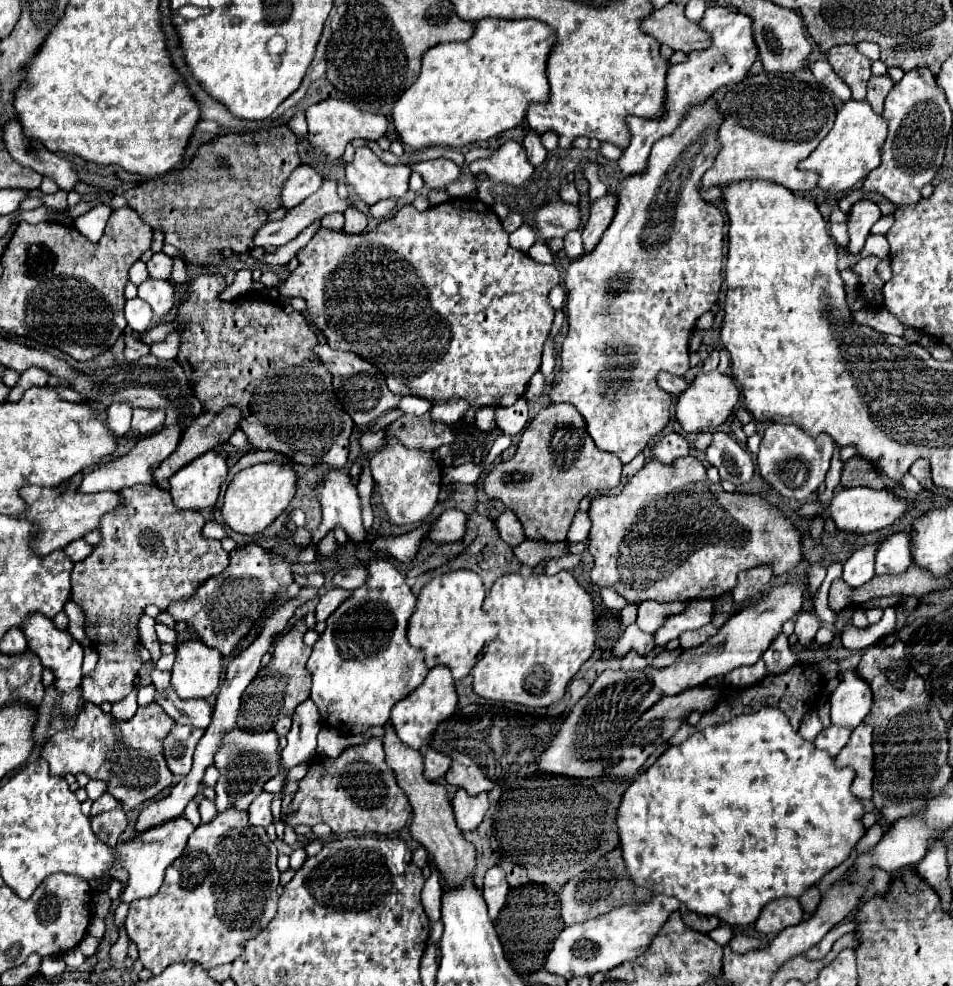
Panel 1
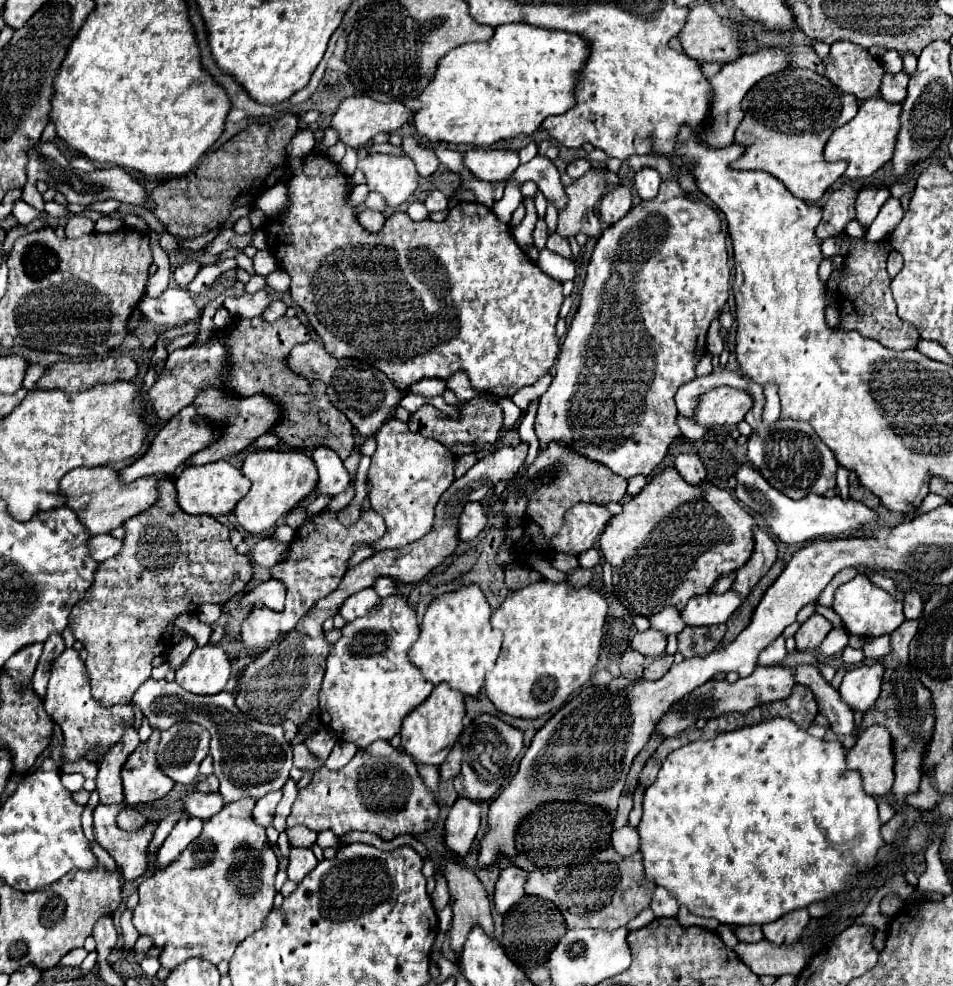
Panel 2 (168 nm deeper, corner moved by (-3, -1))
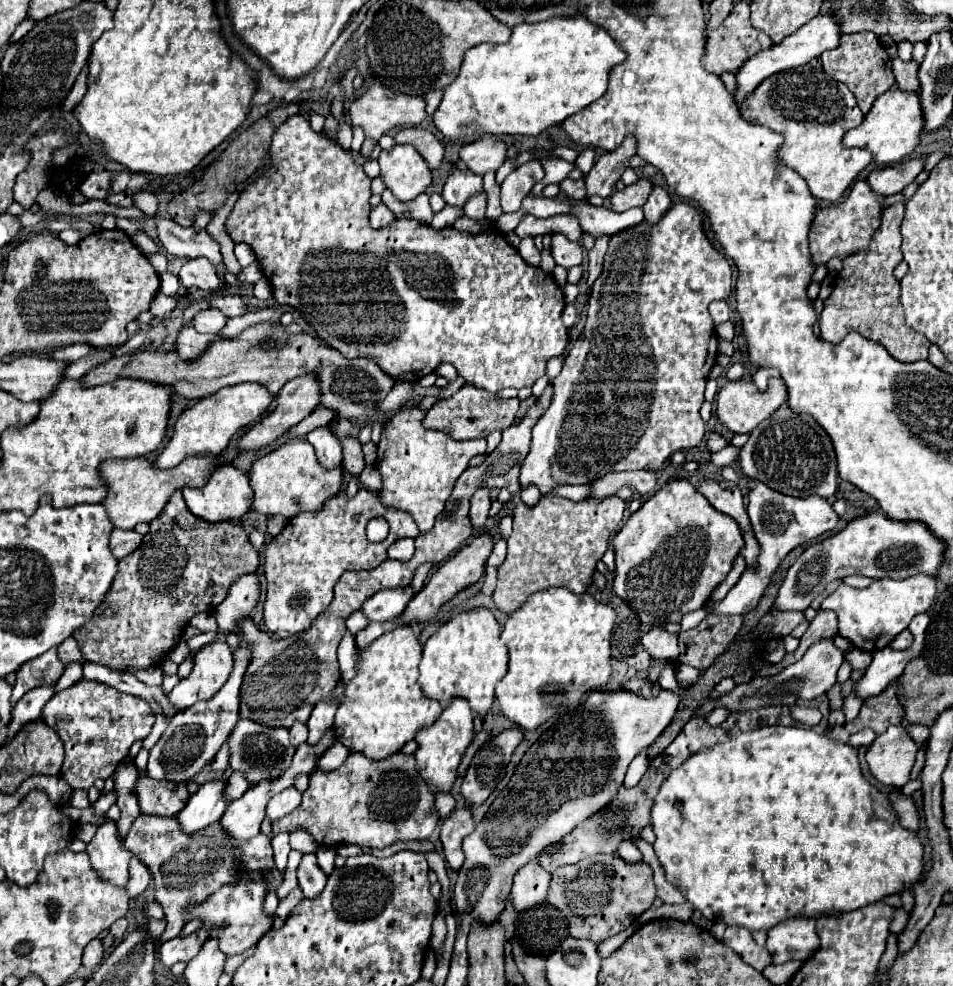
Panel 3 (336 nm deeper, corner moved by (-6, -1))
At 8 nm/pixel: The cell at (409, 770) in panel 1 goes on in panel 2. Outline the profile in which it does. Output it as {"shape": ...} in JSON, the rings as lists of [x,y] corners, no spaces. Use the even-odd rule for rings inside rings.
{"shape":[[[447,862],[441,866],[441,872],[447,876],[449,880],[449,892],[451,892],[451,898],[453,898],[453,922],[451,922],[451,950],[455,952],[457,960],[459,960],[459,954],[463,952],[463,944],[467,940],[467,934],[479,926],[483,928],[483,932],[487,936],[493,936],[493,916],[491,916],[491,908],[489,908],[489,898],[487,898],[487,892],[483,888],[483,884],[479,882],[477,874],[471,870],[471,868],[465,868],[461,864],[455,864],[455,862]]]}

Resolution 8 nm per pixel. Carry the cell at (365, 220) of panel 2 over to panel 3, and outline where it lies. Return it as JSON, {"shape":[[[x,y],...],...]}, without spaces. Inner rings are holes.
{"shape":[[[378,204],[376,208],[372,208],[372,212],[370,212],[370,226],[372,228],[384,228],[384,226],[388,226],[390,222],[394,222],[396,220],[396,216],[384,206],[384,204]]]}

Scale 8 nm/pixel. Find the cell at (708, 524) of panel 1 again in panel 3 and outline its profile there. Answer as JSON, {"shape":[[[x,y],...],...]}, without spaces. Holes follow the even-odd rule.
{"shape":[[[670,480],[660,492],[652,494],[612,538],[616,556],[614,594],[638,614],[642,624],[680,622],[684,614],[700,610],[706,604],[712,590],[726,578],[742,544],[742,530],[732,516],[718,512],[688,480]]]}

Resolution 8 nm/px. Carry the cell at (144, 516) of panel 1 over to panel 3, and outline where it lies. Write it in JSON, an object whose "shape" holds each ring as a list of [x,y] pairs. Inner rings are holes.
{"shape":[[[176,490],[162,514],[150,522],[144,542],[118,562],[118,574],[98,612],[86,622],[74,638],[80,644],[84,660],[124,672],[126,668],[146,670],[178,644],[182,630],[198,612],[214,612],[226,598],[236,576],[256,572],[258,552],[248,542],[248,534],[234,522],[210,524],[192,516]]]}

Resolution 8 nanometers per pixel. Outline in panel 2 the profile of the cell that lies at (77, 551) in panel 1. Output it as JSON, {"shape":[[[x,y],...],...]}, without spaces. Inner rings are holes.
{"shape":[[[103,534],[103,536],[93,536],[91,540],[91,554],[95,556],[95,560],[103,562],[107,558],[113,558],[123,546],[123,540],[117,540],[109,534]]]}

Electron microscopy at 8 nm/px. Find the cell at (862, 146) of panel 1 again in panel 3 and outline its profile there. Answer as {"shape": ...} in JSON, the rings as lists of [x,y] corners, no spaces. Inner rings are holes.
{"shape":[[[892,88],[878,96],[872,104],[872,110],[864,116],[864,122],[858,128],[852,128],[844,134],[842,146],[846,148],[866,148],[874,156],[876,166],[890,166],[900,162],[904,156],[914,152],[922,134],[922,110],[916,92],[900,92]]]}

